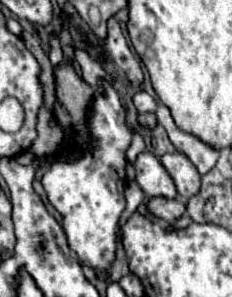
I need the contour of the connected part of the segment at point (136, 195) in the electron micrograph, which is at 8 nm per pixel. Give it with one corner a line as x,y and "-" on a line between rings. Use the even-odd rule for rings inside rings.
135,180
128,182
125,188
126,207
120,217
119,226
123,225
136,211
137,207
143,202
144,197
145,194

